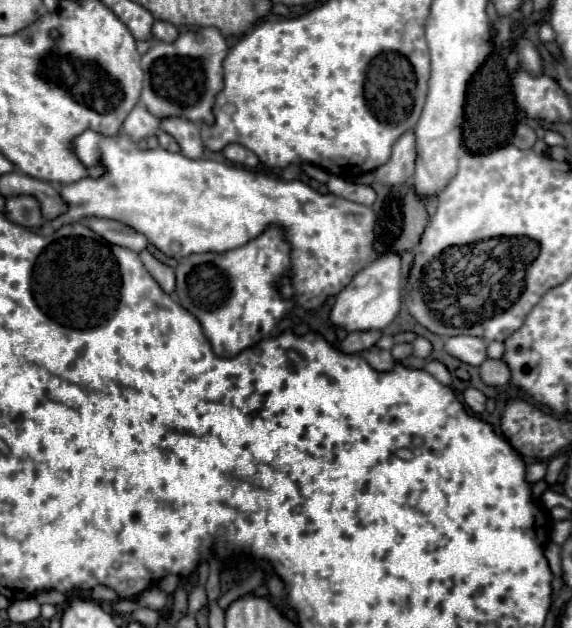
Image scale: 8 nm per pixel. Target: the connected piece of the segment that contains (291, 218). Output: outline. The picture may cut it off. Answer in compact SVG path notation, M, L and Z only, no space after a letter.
M84 131L76 137L74 143L76 155L84 159L84 165L94 165L102 161L106 173L112 173L112 181L100 179L80 179L70 185L60 187L60 195L70 203L70 211L50 221L52 229L58 229L64 223L80 221L84 217L104 217L116 219L138 233L146 235L148 241L170 257L186 257L188 253L222 253L228 249L236 249L256 239L266 227L276 225L284 229L284 239L290 243L290 261L292 273L282 277L276 285L278 293L284 299L292 299L296 305L304 309L320 307L330 295L338 295L340 289L352 281L352 277L364 269L374 257L374 225L376 215L370 207L348 201L344 197L336 197L332 193L318 193L310 185L302 181L283 181L272 175L250 171L238 165L226 165L212 159L188 159L182 153L170 153L166 149L142 151L136 143L120 133L116 137L104 137L94 131Z

